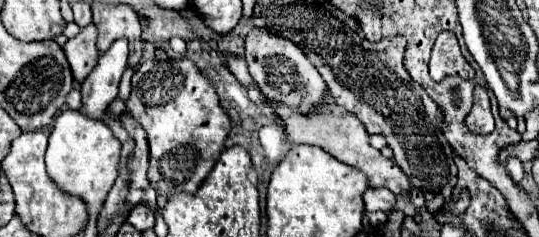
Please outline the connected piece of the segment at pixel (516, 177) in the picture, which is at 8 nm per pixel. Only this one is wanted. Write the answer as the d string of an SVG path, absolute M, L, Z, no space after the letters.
M509 157L507 159L507 171L511 171L511 177L513 177L513 181L521 181L521 177L523 177L523 163L519 161L519 159L515 159L515 157Z

